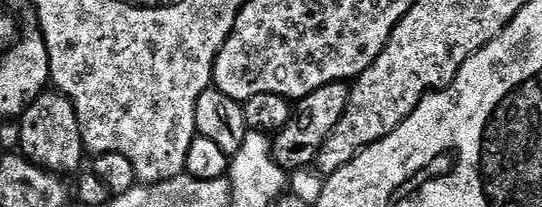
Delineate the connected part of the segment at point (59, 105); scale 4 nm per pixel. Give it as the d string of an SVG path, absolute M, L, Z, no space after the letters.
M47 89L43 91L22 116L18 127L18 143L21 154L27 157L35 165L43 167L45 170L57 172L59 175L69 176L69 171L83 170L82 155L82 134L80 133L80 121L76 117L76 109L72 101L57 89Z

